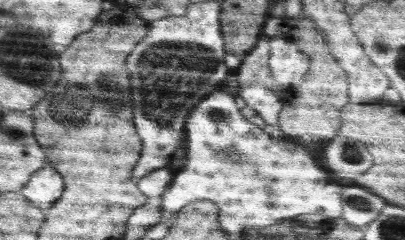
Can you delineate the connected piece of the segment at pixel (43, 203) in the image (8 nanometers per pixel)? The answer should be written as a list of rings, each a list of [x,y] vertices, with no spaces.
[[[44,165],[42,171],[38,170],[30,176],[20,192],[32,205],[48,209],[62,195],[62,177],[58,171],[50,169],[50,165]]]

